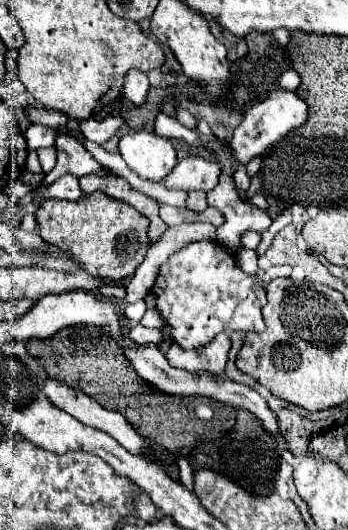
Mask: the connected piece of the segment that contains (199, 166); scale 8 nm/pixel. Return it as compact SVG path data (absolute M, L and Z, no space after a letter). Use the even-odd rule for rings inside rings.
M186 157L176 163L174 171L164 181L164 185L170 189L184 189L184 191L192 189L210 191L212 187L216 187L218 175L220 165L216 161L206 161L202 157Z

